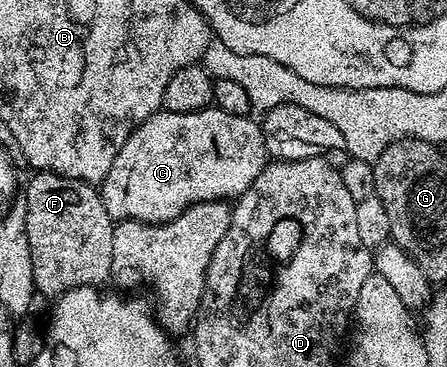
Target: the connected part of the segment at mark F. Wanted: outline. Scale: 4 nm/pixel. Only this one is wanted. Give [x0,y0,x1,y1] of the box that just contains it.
[22,171,114,297]

